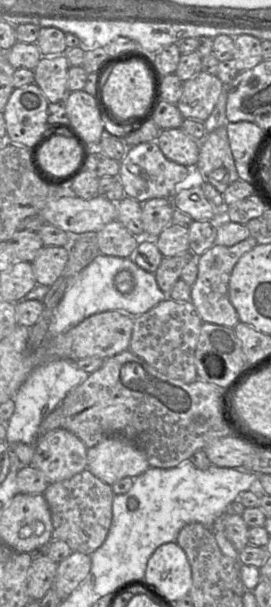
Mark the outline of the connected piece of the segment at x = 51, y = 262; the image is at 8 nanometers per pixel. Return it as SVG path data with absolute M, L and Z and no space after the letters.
M43 246L31 262L37 285L51 287L62 274L68 260L65 247Z

